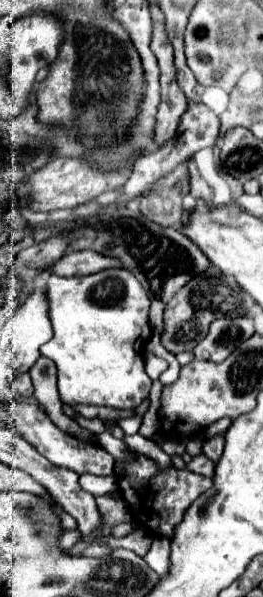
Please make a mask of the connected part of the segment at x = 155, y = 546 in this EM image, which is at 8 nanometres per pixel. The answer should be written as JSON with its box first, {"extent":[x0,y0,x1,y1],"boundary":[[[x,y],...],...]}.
{"extent":[143,536,170,576],"boundary":[[[155,536],[149,552],[143,559],[153,571],[163,576],[169,571],[170,552],[170,540],[162,536]]]}

